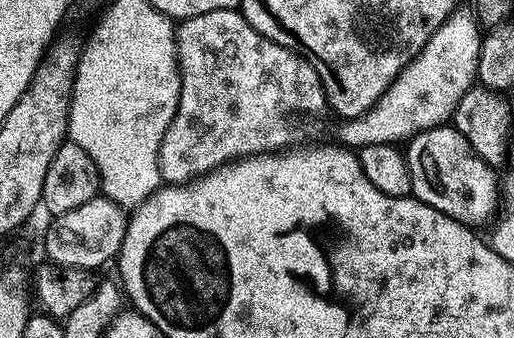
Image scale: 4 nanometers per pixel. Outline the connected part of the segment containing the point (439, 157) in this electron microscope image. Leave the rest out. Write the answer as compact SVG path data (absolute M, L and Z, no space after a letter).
M440 126L422 132L408 141L404 153L411 170L412 195L427 206L470 226L483 223L496 210L496 171L478 156L457 128Z

